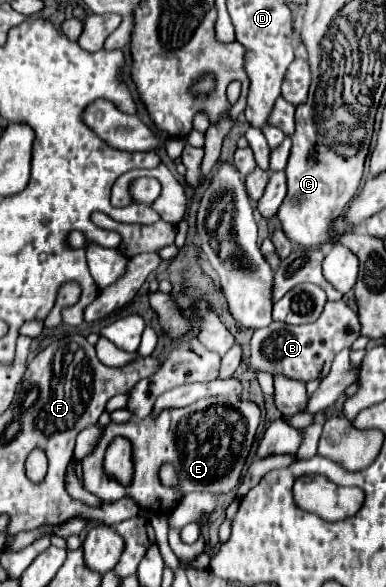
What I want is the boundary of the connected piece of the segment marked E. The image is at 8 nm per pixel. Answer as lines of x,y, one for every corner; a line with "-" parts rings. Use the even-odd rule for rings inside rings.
228,396
204,398
186,408
164,410
158,418
148,416
146,420
128,420
124,424
110,422
102,430
96,446
80,462
84,488
106,502
119,499
119,483
102,472
102,456
114,436
126,436
134,448
134,480
130,488
122,488
122,496
132,496
142,510
154,516
170,516
178,506
178,500
190,492
228,494
234,490
240,480
246,454
252,448
258,422
260,408
256,402
-
162,464
174,464
174,468
178,468
176,488
166,488
160,482
158,472

